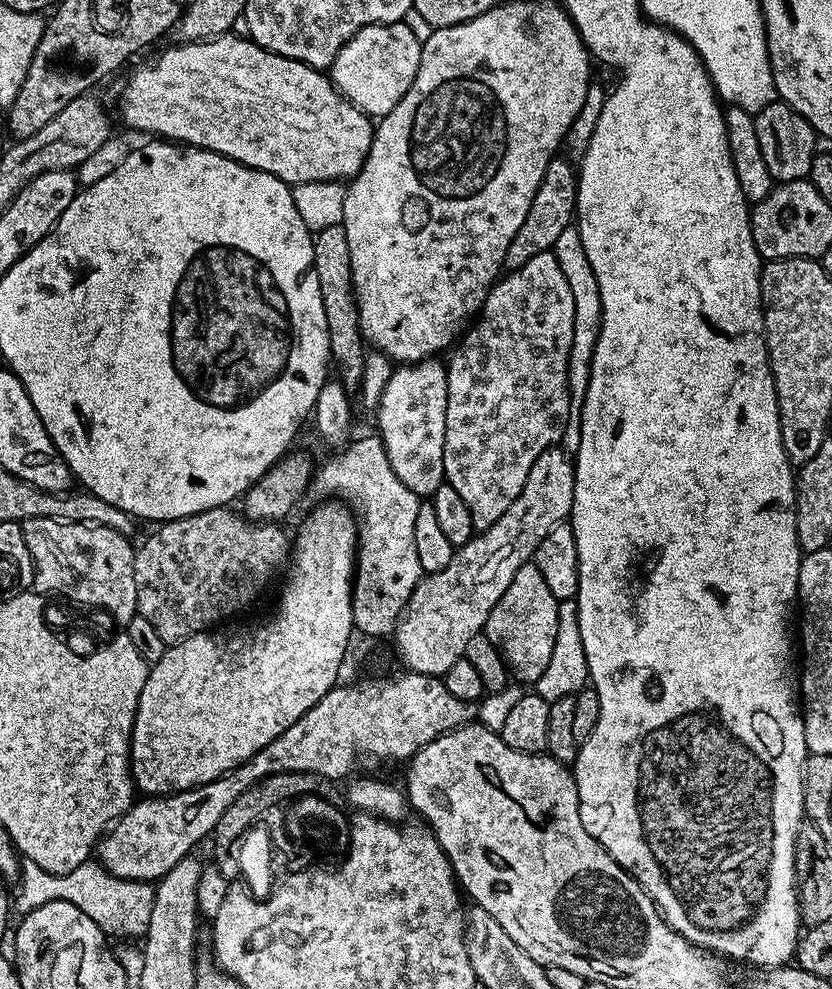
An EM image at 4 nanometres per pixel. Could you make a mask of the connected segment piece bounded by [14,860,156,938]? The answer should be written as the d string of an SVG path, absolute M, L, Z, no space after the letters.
M24 860L18 873L20 893L14 896L14 908L20 914L33 912L43 904L58 900L70 902L104 932L105 937L136 936L142 938L150 926L150 910L154 910L155 887L142 880L115 876L99 862L89 862L70 870L70 874L50 874L34 862Z

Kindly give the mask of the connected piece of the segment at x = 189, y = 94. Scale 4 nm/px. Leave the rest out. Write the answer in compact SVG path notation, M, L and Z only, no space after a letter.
M229 34L219 36L213 40L200 40L196 44L177 43L177 48L168 48L157 60L144 64L124 84L120 92L120 116L132 128L140 132L149 132L149 137L163 138L168 142L179 142L184 146L204 148L208 152L217 152L223 156L229 156L232 160L244 164L248 168L257 168L263 172L274 174L283 184L295 186L309 184L310 182L322 182L323 180L347 181L360 173L360 167L364 165L366 154L372 145L372 133L374 124L370 118L362 118L362 111L354 107L345 98L331 79L321 69L312 68L309 64L303 64L297 60L291 60L285 56L279 56L260 48L256 43L243 35Z

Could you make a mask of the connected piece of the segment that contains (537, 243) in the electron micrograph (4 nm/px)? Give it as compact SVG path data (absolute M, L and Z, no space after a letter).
M557 154L546 166L546 174L542 174L542 182L534 194L534 202L530 202L530 210L526 210L526 219L518 226L518 234L514 234L514 242L506 250L504 268L511 270L526 266L534 254L542 254L555 249L562 230L573 223L576 216L576 189L578 187L578 172L571 159Z

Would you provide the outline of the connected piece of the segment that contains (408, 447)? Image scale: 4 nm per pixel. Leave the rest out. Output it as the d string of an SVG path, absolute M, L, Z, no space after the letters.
M429 358L420 360L416 364L406 364L397 367L389 381L386 382L385 390L382 392L380 405L374 409L376 416L376 424L380 440L385 444L386 456L390 460L394 473L398 474L398 478L402 478L402 482L406 486L410 486L410 490L414 490L414 494L421 498L430 498L438 490L438 486L445 483L444 478L444 443L446 442L446 398L448 397L448 370L443 363L439 364L439 359Z

